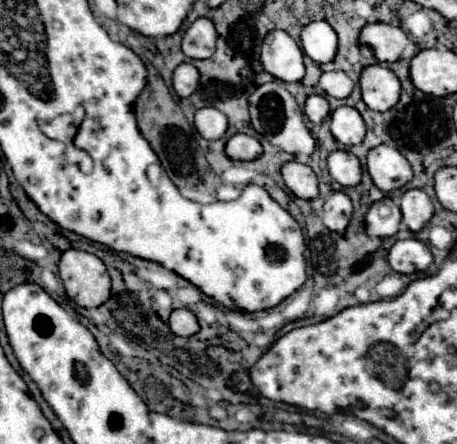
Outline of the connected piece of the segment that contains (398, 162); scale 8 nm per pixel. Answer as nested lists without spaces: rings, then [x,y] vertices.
[[[376,146],[368,152],[368,174],[372,182],[382,192],[392,192],[406,186],[412,180],[412,166],[410,162],[390,146]]]

